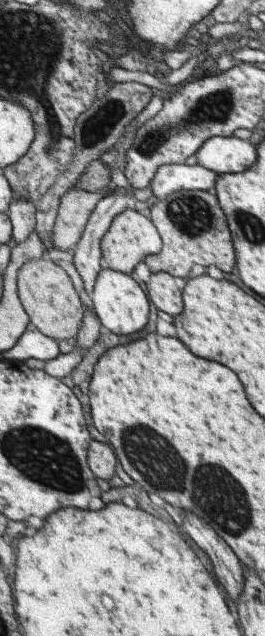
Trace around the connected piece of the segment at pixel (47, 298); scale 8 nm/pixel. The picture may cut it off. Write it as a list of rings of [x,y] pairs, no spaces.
[[[30,259],[18,273],[18,292],[31,322],[44,334],[58,340],[79,338],[80,325],[84,324],[87,311],[67,270],[52,259]]]

